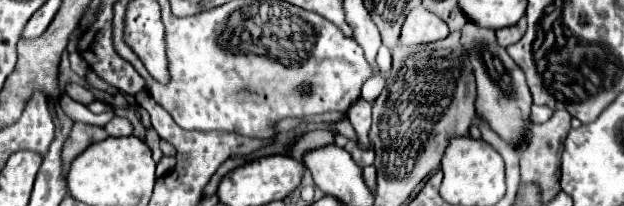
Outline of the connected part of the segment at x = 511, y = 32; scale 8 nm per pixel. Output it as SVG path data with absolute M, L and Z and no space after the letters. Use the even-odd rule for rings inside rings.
M522 17L522 19L520 19L516 25L512 25L512 27L498 29L498 31L496 31L498 45L500 45L500 47L508 47L508 45L516 43L518 39L522 39L524 33L526 33L526 17Z

